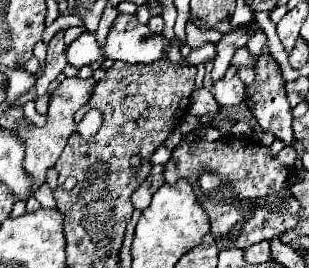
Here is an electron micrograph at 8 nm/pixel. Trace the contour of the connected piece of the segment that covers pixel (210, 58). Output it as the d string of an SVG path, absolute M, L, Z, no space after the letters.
M205 43L199 49L191 49L191 53L187 57L183 57L185 65L199 65L199 63L213 63L217 57L217 49L215 43Z

